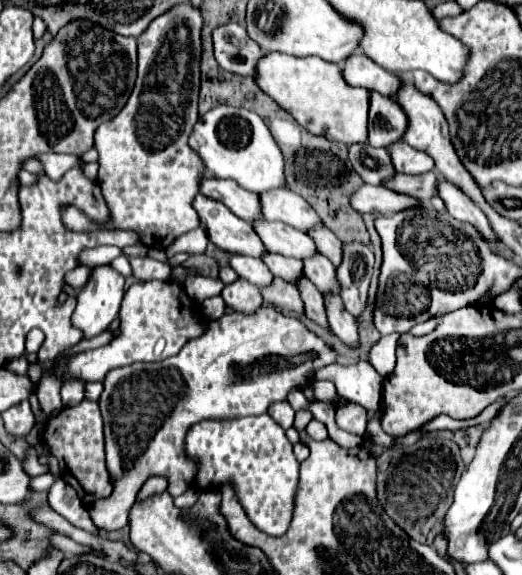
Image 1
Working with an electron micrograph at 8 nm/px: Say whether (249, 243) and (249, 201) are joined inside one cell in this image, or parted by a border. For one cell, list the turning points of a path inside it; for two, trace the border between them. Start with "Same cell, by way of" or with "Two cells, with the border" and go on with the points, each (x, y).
Two cells, with the border (200, 193), (213, 198), (213, 200), (222, 202), (241, 220), (253, 225)

